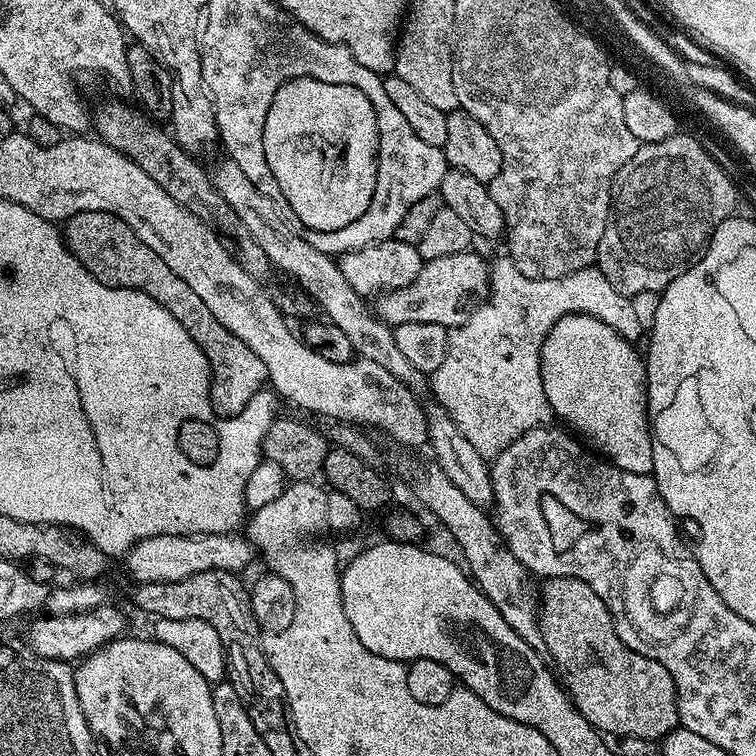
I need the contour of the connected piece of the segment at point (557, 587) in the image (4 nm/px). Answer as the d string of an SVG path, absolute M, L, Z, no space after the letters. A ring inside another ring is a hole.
M547 577L538 588L538 611L543 651L572 705L597 732L612 738L637 736L660 742L678 727L680 715L670 670L662 662L630 650L618 638L606 602L586 582Z

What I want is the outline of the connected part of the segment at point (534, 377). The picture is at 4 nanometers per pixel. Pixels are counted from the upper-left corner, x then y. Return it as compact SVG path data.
M501 254L496 261L491 261L488 273L488 299L465 324L451 329L446 358L438 370L430 373L430 392L436 395L435 403L450 414L454 426L462 430L470 446L474 446L474 450L485 458L495 458L499 452L506 450L506 446L510 446L510 442L522 438L522 434L553 423L552 407L546 398L546 390L542 390L540 355L546 334L554 330L559 320L581 312L606 322L606 326L618 330L622 338L633 342L639 341L639 336L643 337L646 330L638 323L631 299L618 294L618 290L610 286L606 274L595 266L578 270L566 278L526 278L511 256Z

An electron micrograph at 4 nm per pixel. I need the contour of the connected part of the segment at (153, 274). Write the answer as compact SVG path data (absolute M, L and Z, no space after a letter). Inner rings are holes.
M105 212L74 214L63 225L62 235L74 258L78 258L78 262L82 262L82 266L86 266L86 270L98 278L98 282L111 288L129 288L150 294L158 306L166 306L166 310L170 310L170 314L182 322L182 330L186 330L186 334L198 342L212 368L210 398L217 416L228 418L242 411L252 401L254 394L268 384L262 358L258 358L258 354L254 354L254 350L250 350L242 338L234 338L234 334L230 334L230 330L226 330L226 326L222 326L222 322L210 314L202 298L198 298L198 294L194 294L194 290L190 290L190 286L186 286L186 282L182 282L182 278L178 278L178 274L174 274L174 270L170 270L170 266L166 266L158 254L154 254L154 250L150 250L150 246L146 246L146 242L142 242L142 238L138 238L138 234L134 234L126 222L122 222L122 218Z

